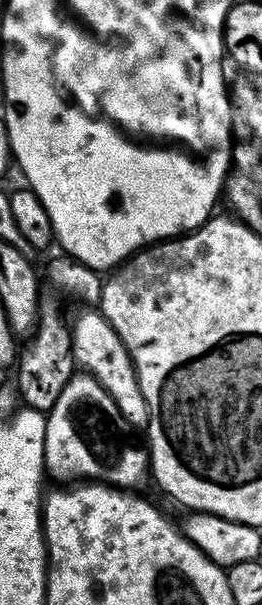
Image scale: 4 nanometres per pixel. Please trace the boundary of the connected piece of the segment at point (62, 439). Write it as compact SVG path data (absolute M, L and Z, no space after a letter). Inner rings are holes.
M82 373L76 378L75 375L68 377L55 405L46 415L47 440L43 443L46 473L59 482L67 482L63 484L98 480L119 488L131 488L148 465L148 451L140 439L140 443L135 439L136 427L128 422L112 394L90 373Z

